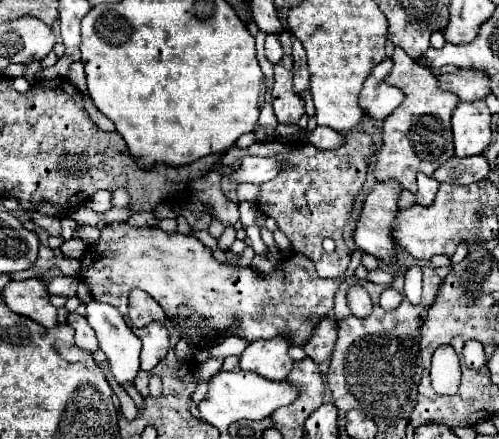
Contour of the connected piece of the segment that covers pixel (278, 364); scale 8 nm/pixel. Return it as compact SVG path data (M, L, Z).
M256 340L240 354L238 368L260 374L268 380L284 380L292 370L292 358L288 356L288 340Z

